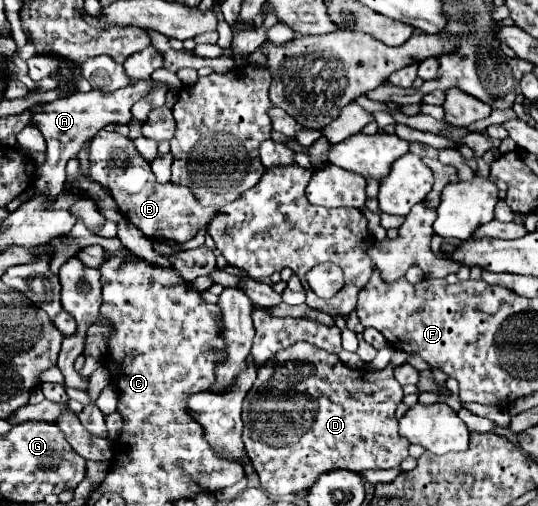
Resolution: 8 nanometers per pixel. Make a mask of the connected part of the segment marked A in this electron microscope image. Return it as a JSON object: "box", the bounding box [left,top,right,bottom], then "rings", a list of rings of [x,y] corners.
{"box":[30,82,154,198],"rings":[[[136,82],[132,86],[120,88],[116,92],[76,92],[68,98],[58,98],[54,102],[48,102],[44,106],[32,106],[30,108],[30,120],[38,130],[44,134],[48,142],[46,162],[36,170],[36,178],[32,182],[34,194],[50,194],[50,198],[58,198],[58,194],[64,192],[66,182],[66,162],[70,158],[76,158],[82,144],[92,138],[100,128],[106,124],[128,124],[128,112],[132,104],[136,104],[140,98],[144,98],[152,90],[154,82]]]}

